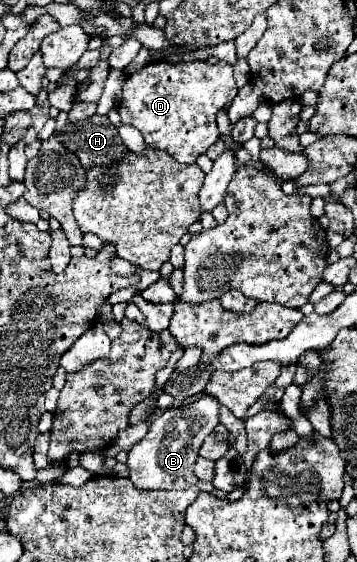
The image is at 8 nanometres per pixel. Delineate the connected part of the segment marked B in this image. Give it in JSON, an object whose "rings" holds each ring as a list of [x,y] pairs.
{"rings":[[[204,394],[194,404],[168,408],[160,416],[156,416],[152,420],[150,432],[138,444],[134,444],[128,454],[126,464],[134,486],[142,490],[186,490],[198,484],[198,478],[194,476],[194,464],[202,440],[208,434],[212,434],[214,428],[220,424],[218,412],[220,412],[220,402]]]}

